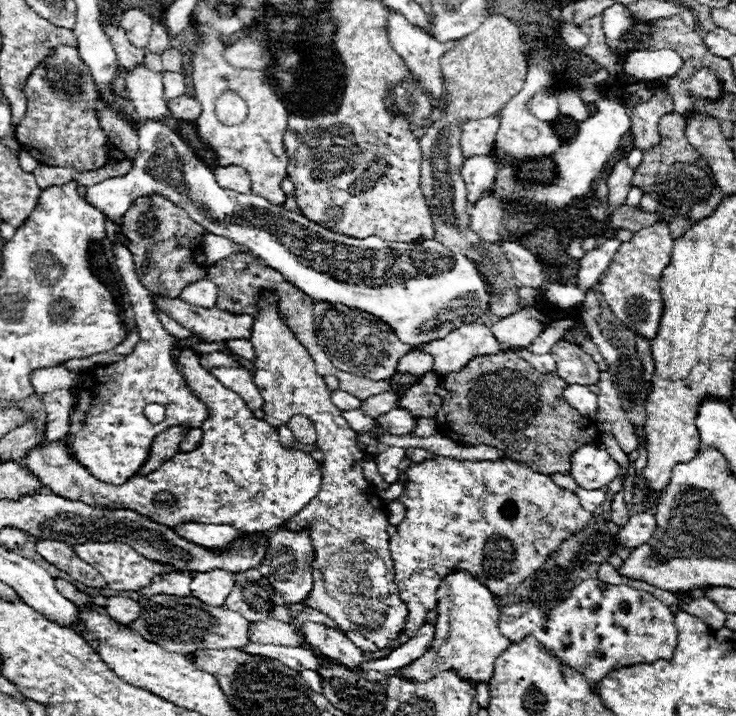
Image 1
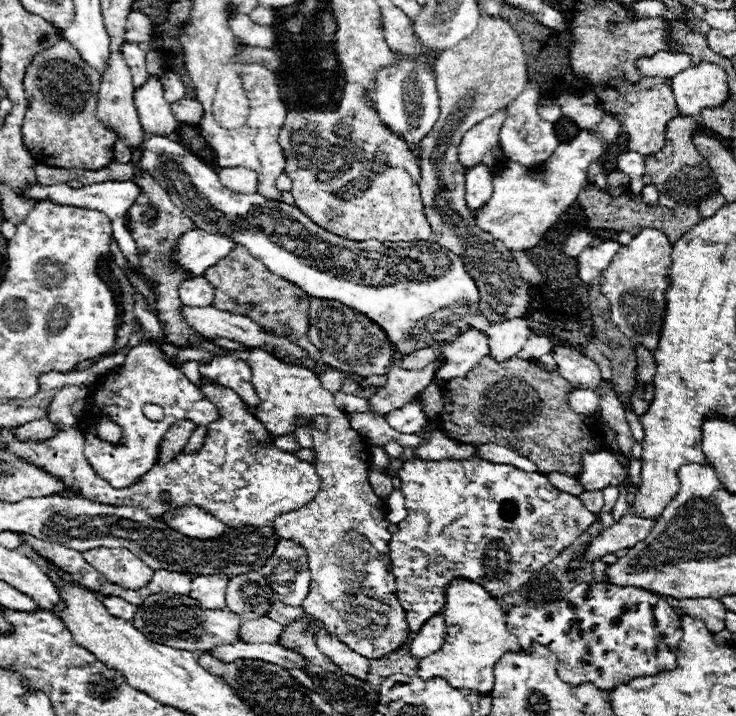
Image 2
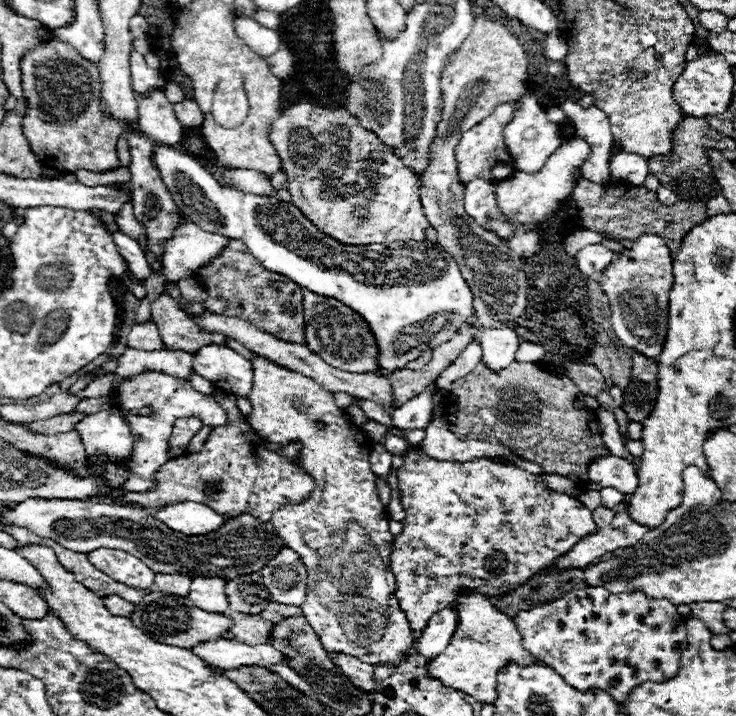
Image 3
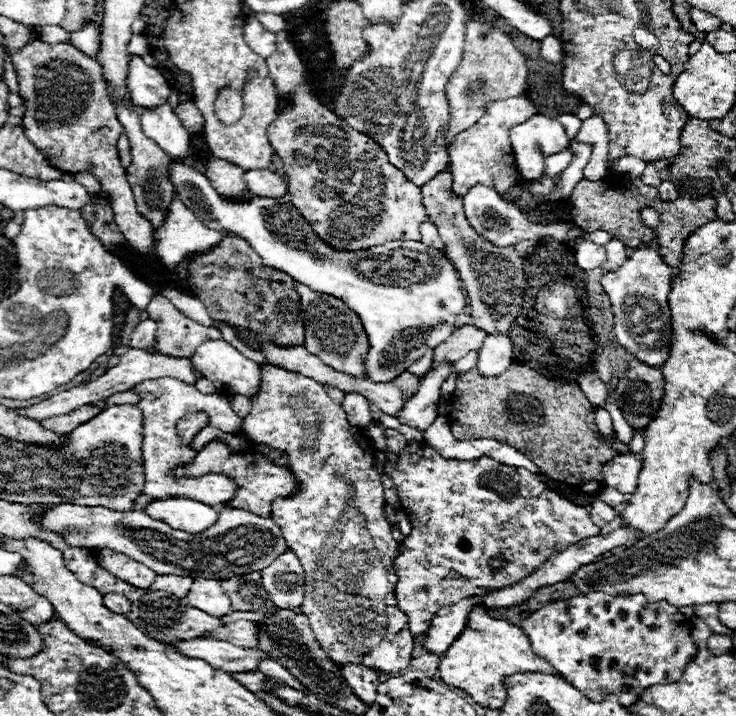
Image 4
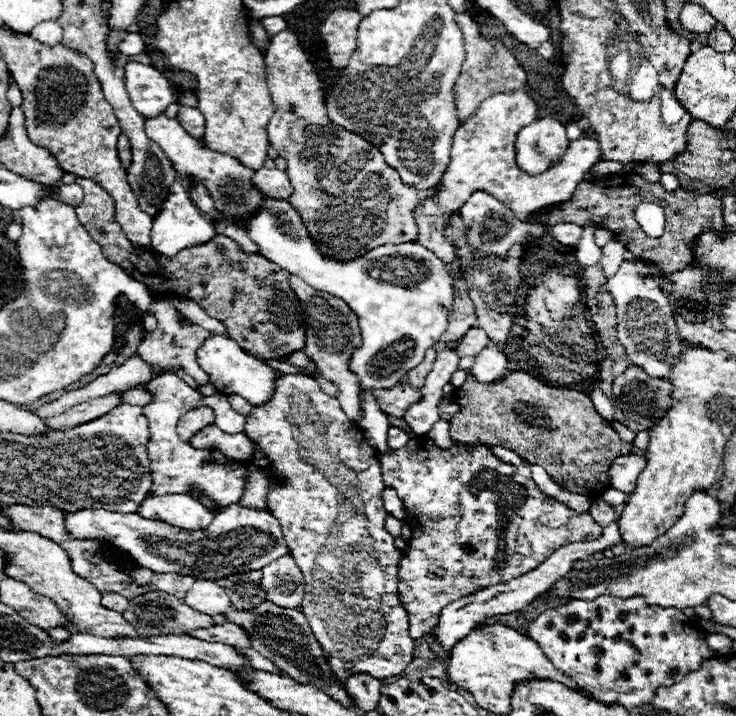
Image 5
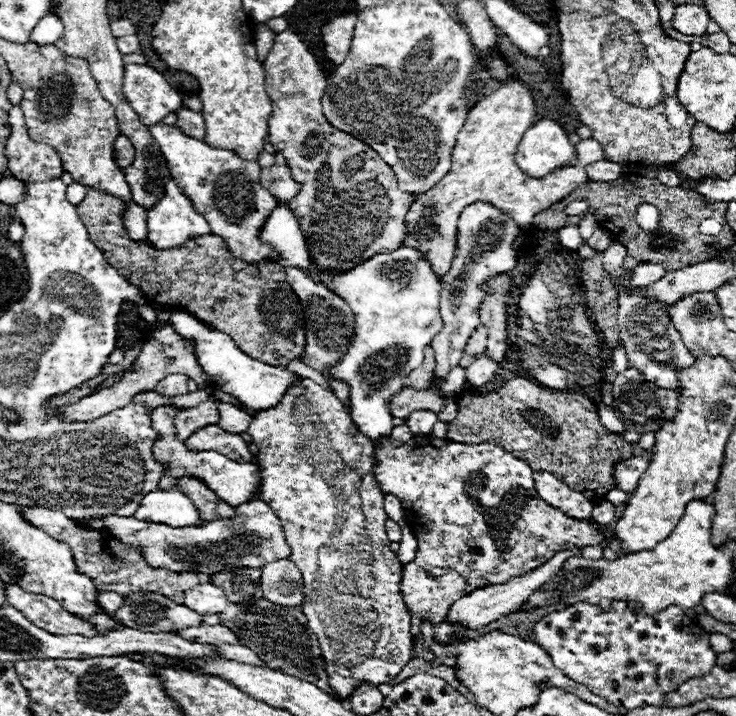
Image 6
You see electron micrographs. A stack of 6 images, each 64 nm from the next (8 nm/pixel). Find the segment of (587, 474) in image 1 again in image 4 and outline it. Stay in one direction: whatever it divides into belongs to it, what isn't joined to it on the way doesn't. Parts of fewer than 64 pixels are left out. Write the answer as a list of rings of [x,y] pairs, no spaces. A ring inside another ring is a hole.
[[[620,454],[608,460],[602,466],[602,480],[604,486],[612,486],[622,494],[632,494],[636,490],[638,472],[642,468],[642,460],[636,454]]]

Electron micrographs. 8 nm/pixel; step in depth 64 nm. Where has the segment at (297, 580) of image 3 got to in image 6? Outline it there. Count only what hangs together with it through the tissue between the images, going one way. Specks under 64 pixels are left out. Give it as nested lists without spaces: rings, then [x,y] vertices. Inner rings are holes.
[[[276,560],[262,566],[260,588],[264,598],[280,606],[300,606],[304,598],[302,574],[292,560]]]

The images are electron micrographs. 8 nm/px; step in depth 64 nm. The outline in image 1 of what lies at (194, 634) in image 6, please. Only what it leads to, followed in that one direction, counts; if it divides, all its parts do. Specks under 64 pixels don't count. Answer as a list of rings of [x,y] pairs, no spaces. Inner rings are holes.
[[[266,618],[250,624],[250,642],[260,644],[302,644],[298,630],[292,624]]]

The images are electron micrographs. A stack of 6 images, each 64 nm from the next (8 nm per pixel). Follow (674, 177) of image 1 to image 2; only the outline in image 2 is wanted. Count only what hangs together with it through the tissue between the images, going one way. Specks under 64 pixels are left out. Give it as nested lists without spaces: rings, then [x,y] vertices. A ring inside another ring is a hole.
[[[688,116],[672,118],[664,130],[664,136],[666,136],[664,148],[660,152],[644,156],[646,168],[644,168],[642,182],[654,184],[660,194],[670,196],[672,200],[676,200],[678,204],[684,204],[684,206],[696,206],[700,200],[718,192],[718,184],[714,182],[714,174],[712,174],[706,158],[692,144],[692,132],[696,128],[698,128],[696,118],[688,118]]]

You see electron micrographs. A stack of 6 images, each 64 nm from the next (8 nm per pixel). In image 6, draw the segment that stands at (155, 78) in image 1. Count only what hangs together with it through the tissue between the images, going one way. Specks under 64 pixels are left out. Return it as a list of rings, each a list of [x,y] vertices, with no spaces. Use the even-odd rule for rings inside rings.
[[[158,122],[148,128],[150,136],[160,144],[164,158],[168,160],[168,168],[172,172],[172,180],[188,192],[196,210],[208,220],[212,234],[222,236],[228,242],[228,248],[234,256],[254,262],[254,260],[274,260],[274,250],[258,240],[260,224],[264,224],[264,216],[272,212],[278,200],[268,194],[260,182],[260,166],[256,162],[242,160],[230,150],[218,150],[208,146],[206,142],[198,142],[196,138],[186,136],[180,128],[166,126]]]

